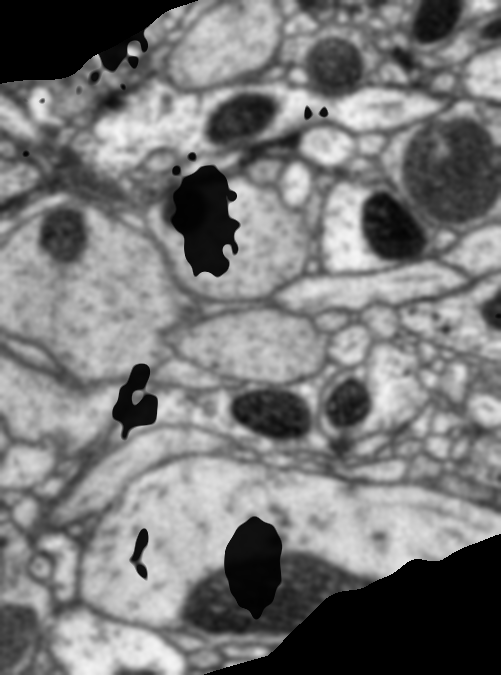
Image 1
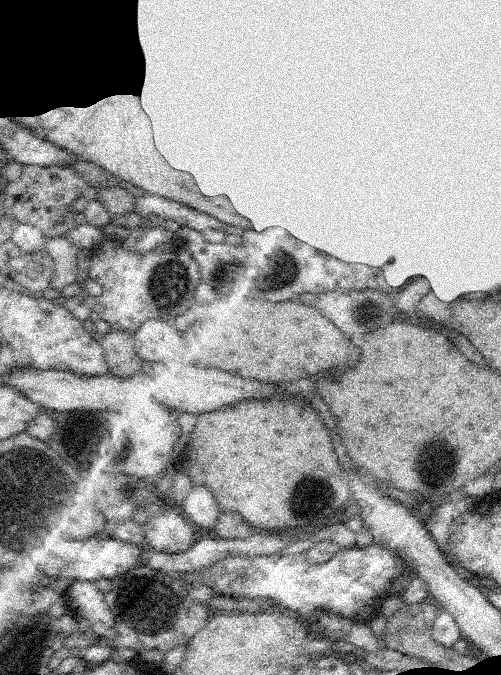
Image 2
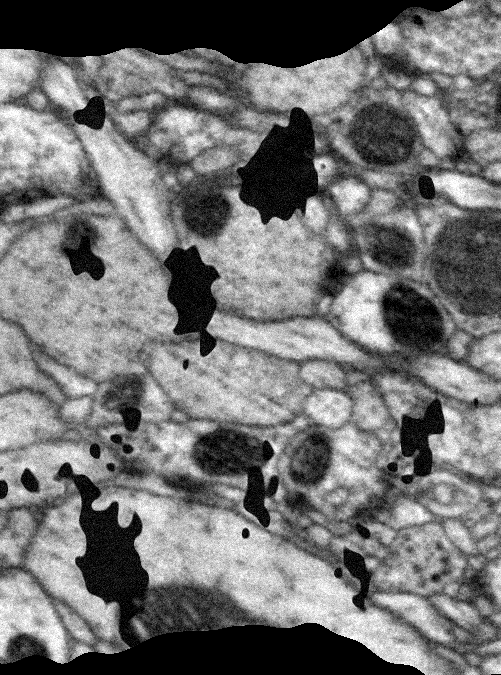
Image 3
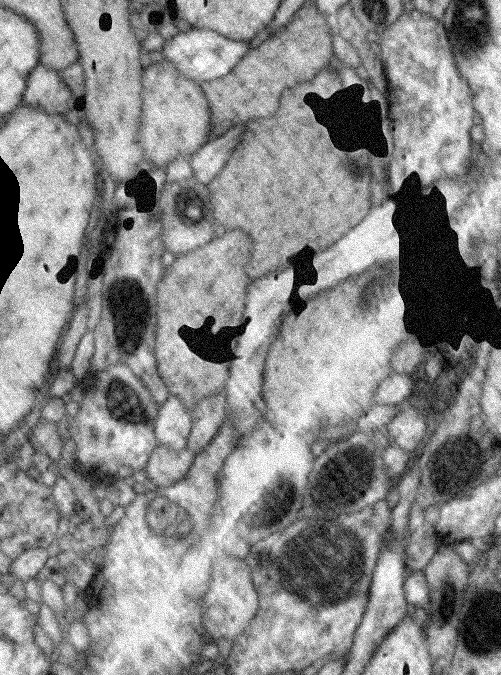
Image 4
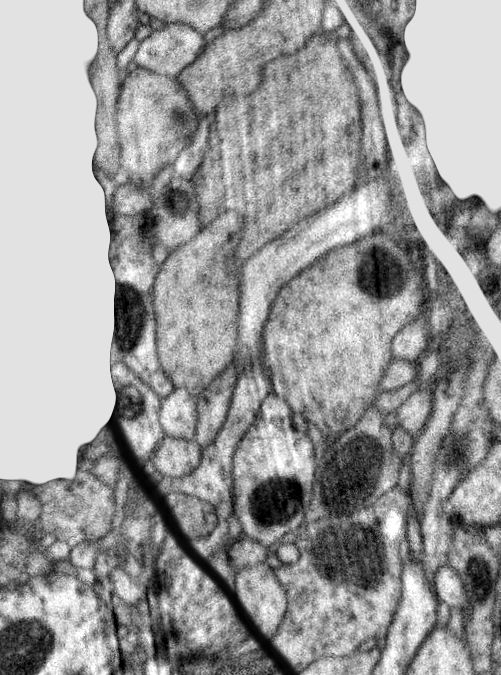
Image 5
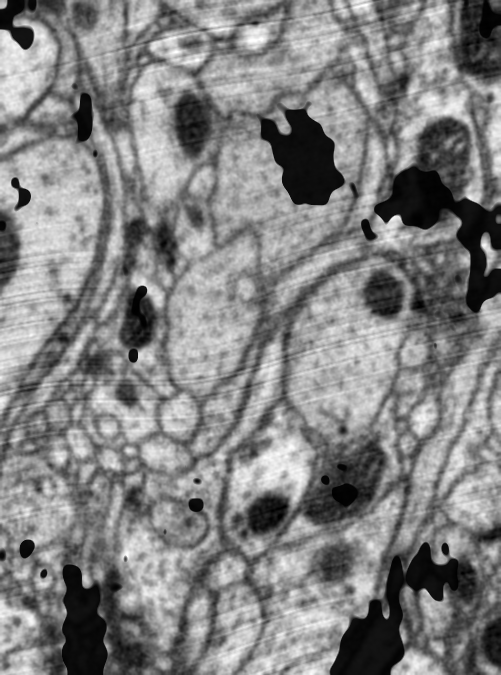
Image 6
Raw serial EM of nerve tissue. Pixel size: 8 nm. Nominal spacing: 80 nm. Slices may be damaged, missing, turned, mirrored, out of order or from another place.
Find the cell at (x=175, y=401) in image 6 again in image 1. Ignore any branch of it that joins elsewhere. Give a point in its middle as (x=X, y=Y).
(x=350, y=345)

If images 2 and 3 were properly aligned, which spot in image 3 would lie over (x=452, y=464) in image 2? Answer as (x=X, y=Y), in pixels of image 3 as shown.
(x=64, y=236)

